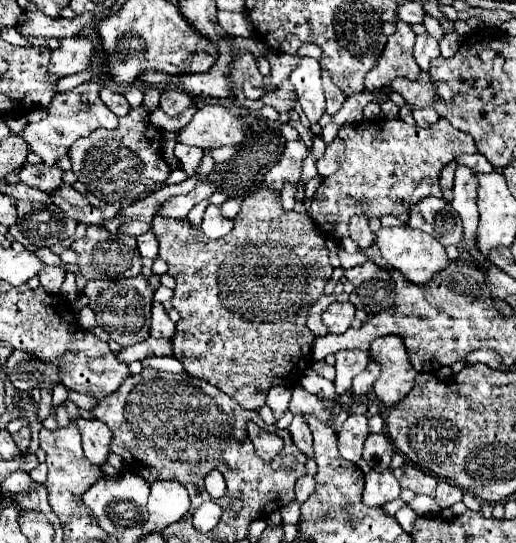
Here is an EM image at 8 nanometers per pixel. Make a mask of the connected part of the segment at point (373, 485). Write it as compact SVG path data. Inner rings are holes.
M389 468L385 472L371 470L365 476L365 490L361 500L367 506L383 506L385 502L399 498L399 492L401 492L401 486Z

